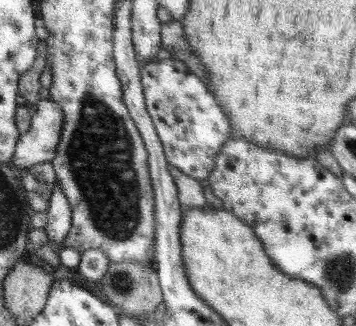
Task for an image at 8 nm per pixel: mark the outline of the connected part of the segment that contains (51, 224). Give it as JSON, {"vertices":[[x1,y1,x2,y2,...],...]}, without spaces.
{"vertices":[[58,181,53,187,48,207,45,209,47,222,44,231,49,237,49,241,63,244,64,238,69,234,71,226,72,210,67,200,65,191,60,187]]}

